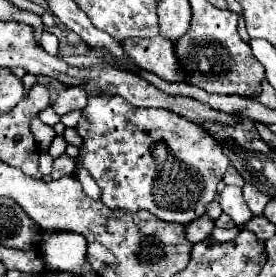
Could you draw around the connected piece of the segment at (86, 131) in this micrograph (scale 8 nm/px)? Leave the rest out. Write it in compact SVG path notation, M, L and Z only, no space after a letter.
M89 95L87 107L83 109L77 125L77 133L85 141L79 147L79 159L101 187L101 201L109 209L147 209L159 219L187 225L207 211L207 205L217 197L217 185L223 181L229 167L229 157L219 147L219 141L215 141L215 137L209 135L201 125L195 125L167 109L131 107L117 95Z

